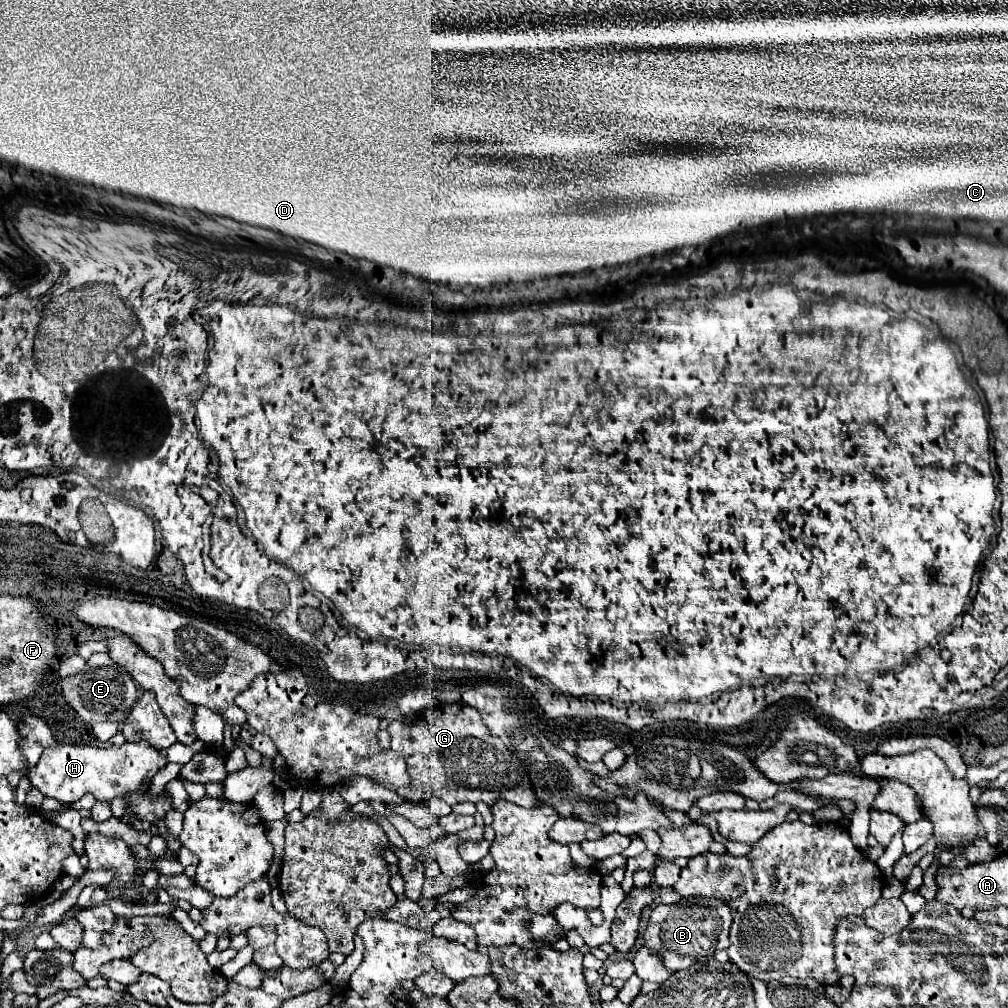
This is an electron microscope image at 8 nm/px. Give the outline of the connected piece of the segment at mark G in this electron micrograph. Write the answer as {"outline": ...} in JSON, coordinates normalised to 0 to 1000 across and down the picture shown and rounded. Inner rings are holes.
{"outline":[[[450,696],[450,698],[433,698],[427,700],[421,710],[413,712],[411,718],[403,718],[399,714],[389,714],[385,720],[385,726],[389,730],[389,744],[393,744],[405,760],[407,778],[405,782],[395,782],[393,788],[399,790],[403,796],[425,796],[427,792],[438,792],[446,800],[454,796],[482,796],[492,798],[494,794],[504,794],[520,802],[534,802],[538,796],[532,792],[528,776],[524,770],[520,770],[518,756],[492,732],[484,726],[484,722],[476,716],[476,708],[472,702]]]}

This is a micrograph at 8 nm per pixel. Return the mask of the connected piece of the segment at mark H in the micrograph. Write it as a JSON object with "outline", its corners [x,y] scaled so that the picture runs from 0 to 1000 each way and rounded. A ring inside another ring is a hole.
{"outline":[[[147,736],[121,738],[121,740],[79,740],[79,738],[60,738],[48,740],[40,750],[38,758],[30,762],[28,774],[44,790],[54,792],[62,798],[71,798],[83,788],[91,788],[95,794],[111,794],[115,790],[125,792],[125,802],[137,812],[149,817],[155,817],[157,812],[163,812],[171,804],[171,794],[163,784],[155,794],[149,788],[151,770],[165,760],[165,752]],[[145,780],[145,784],[139,784]]]}

